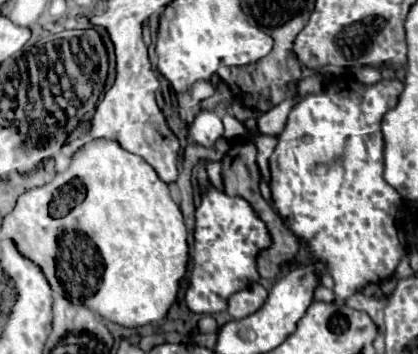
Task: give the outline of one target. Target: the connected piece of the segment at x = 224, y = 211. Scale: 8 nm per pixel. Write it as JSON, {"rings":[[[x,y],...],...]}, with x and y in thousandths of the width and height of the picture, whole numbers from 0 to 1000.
{"rings":[[[505,531],[481,582],[467,599],[467,689],[459,701],[459,760],[452,782],[452,814],[443,825],[443,853],[457,881],[471,887],[514,887],[543,876],[543,847],[553,831],[591,814],[596,802],[620,797],[615,768],[615,712],[648,689],[639,638],[615,616],[596,571],[581,559],[543,554]]]}

